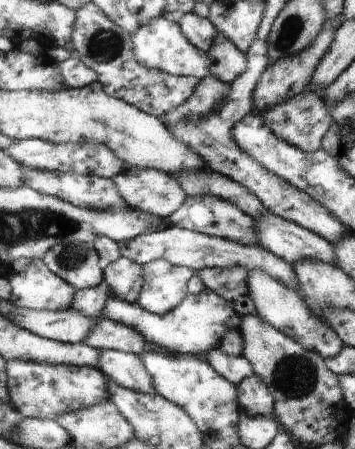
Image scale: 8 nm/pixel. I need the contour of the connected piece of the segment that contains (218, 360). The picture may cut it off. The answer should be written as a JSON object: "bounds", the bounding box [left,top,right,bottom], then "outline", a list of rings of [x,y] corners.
{"bounds":[205,348,253,387],"outline":[[[220,348],[212,349],[205,359],[234,387],[238,387],[246,377],[253,374],[250,362],[244,356],[232,357],[232,355],[226,355],[225,350]]]}

